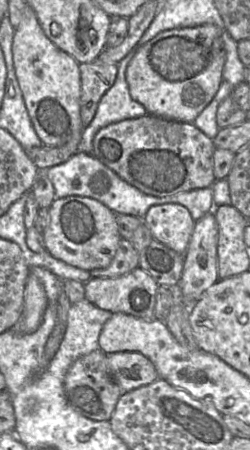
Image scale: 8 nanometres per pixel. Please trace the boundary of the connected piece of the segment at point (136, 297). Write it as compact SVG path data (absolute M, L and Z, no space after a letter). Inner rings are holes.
M139 266L115 278L91 278L84 286L85 298L100 309L111 313L125 313L144 320L155 318L154 309L159 285Z

